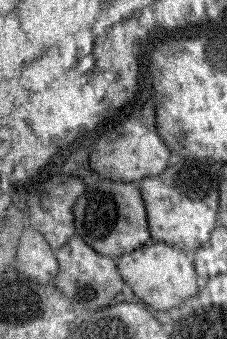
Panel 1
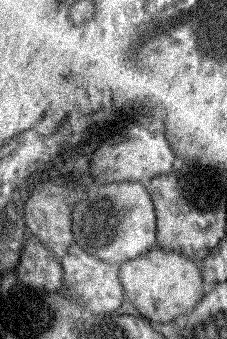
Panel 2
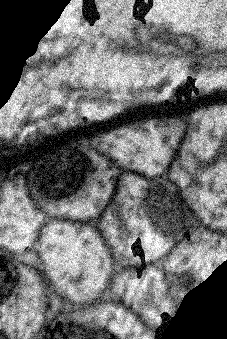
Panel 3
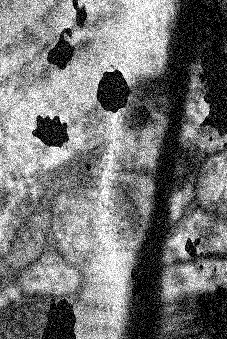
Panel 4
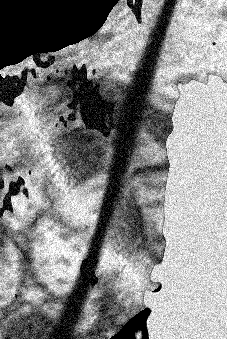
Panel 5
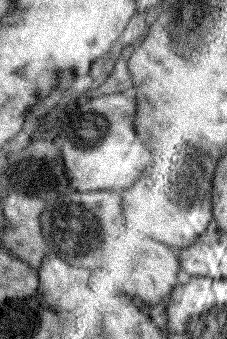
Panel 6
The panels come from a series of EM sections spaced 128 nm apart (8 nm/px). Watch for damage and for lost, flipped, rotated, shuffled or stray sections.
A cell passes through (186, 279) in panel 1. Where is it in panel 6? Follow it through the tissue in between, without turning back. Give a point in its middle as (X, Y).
(145, 269)

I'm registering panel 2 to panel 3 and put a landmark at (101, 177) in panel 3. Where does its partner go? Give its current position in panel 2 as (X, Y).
(131, 200)

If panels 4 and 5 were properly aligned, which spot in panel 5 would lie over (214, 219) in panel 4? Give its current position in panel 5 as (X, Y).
(97, 310)

